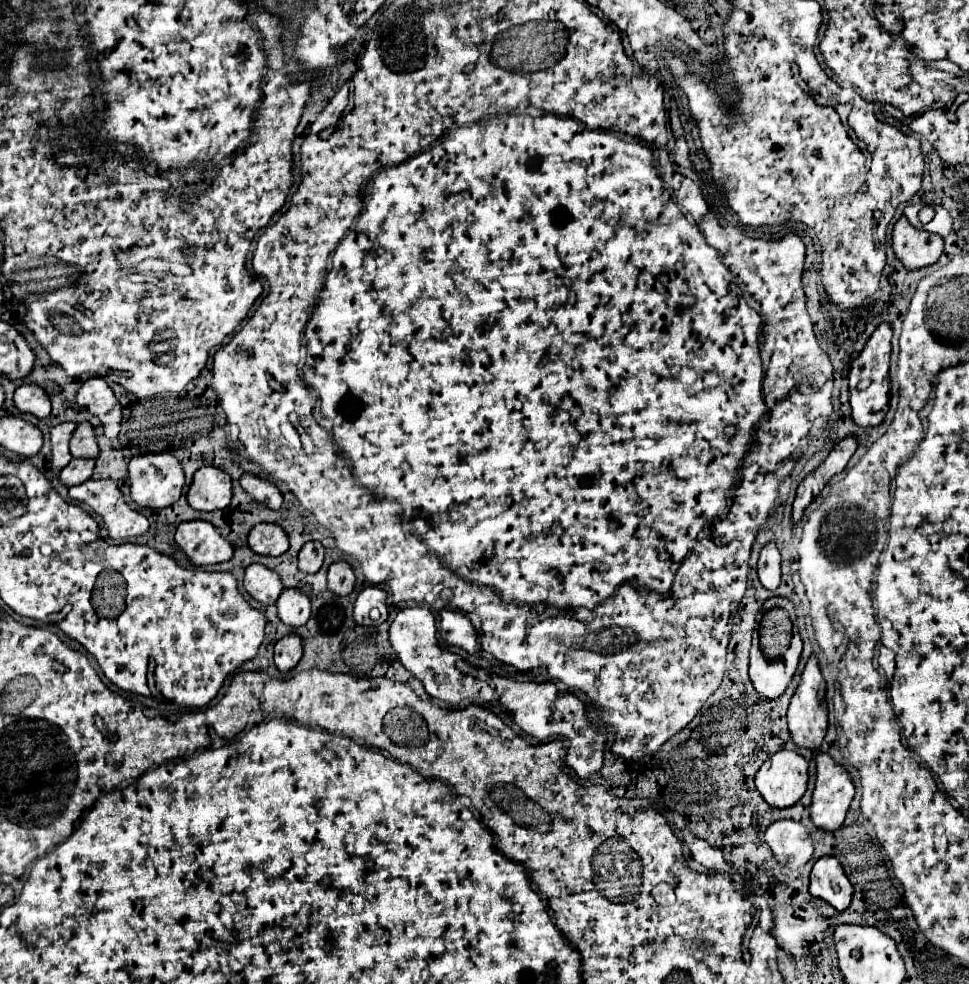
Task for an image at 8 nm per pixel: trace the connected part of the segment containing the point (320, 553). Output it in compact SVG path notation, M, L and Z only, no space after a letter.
M310 541L300 549L298 555L298 569L300 571L308 571L308 573L316 573L322 567L324 561L324 547L320 541Z

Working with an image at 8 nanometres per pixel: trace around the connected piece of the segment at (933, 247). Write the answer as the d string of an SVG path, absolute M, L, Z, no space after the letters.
M900 217L892 231L892 249L906 269L922 269L940 259L944 241L934 233L914 229L906 217Z

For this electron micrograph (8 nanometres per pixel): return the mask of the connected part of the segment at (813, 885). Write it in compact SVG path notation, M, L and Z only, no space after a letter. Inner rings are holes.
M820 857L810 873L810 893L834 905L838 911L844 911L852 899L852 883L844 875L842 865L836 857Z

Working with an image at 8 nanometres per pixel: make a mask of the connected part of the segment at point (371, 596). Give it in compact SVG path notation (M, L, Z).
M366 587L354 603L354 621L362 627L378 627L388 619L386 593L378 587Z

